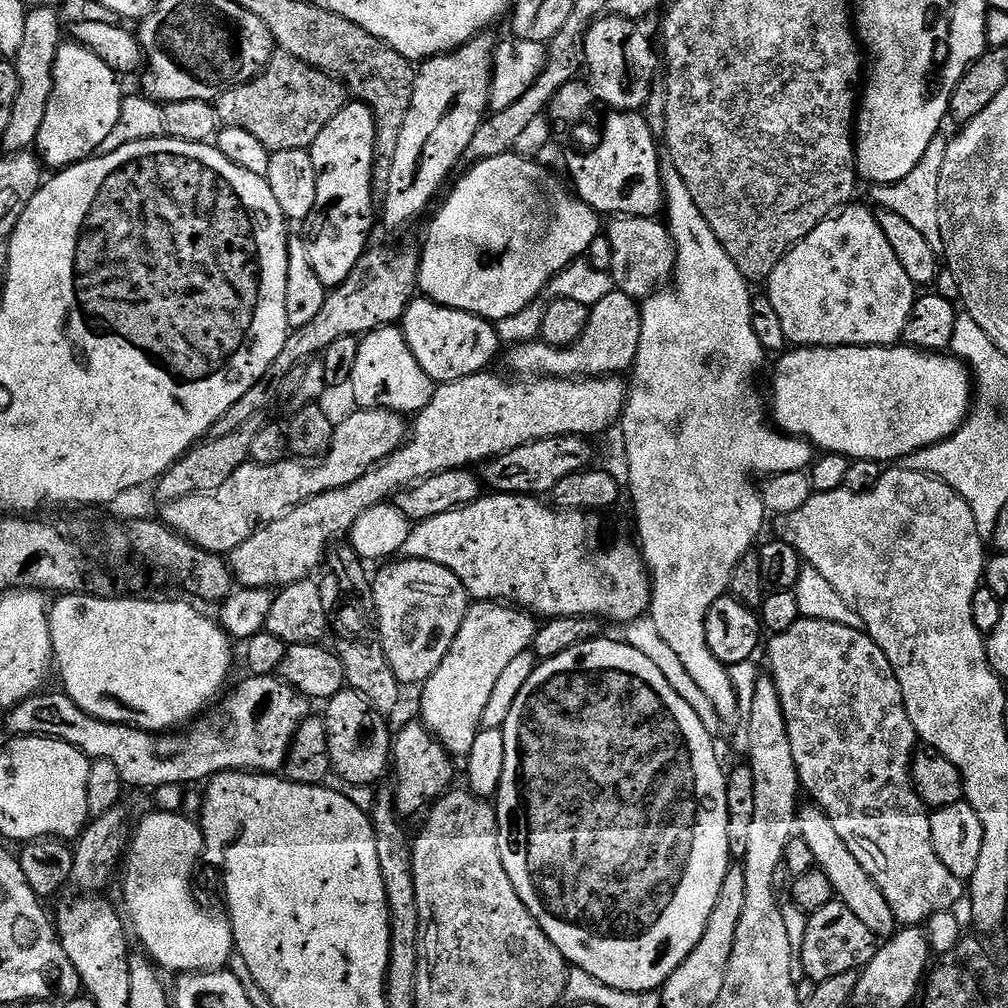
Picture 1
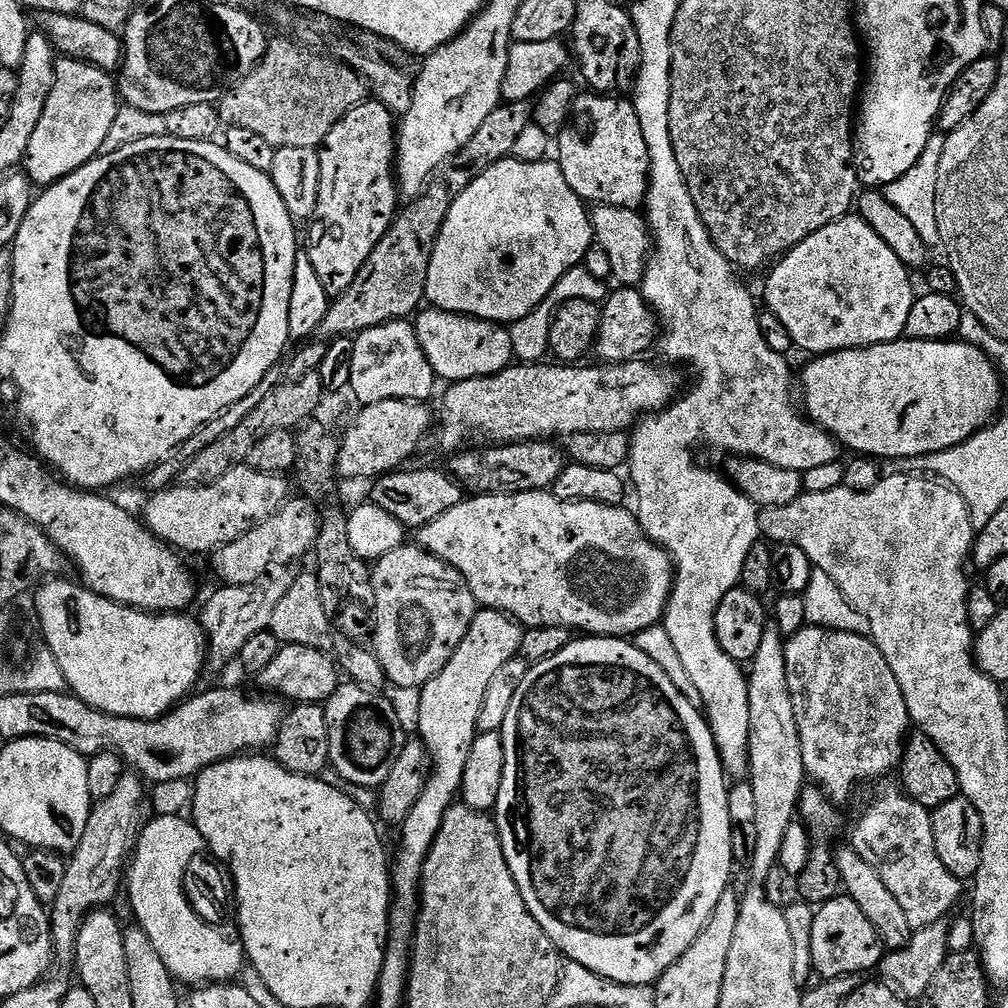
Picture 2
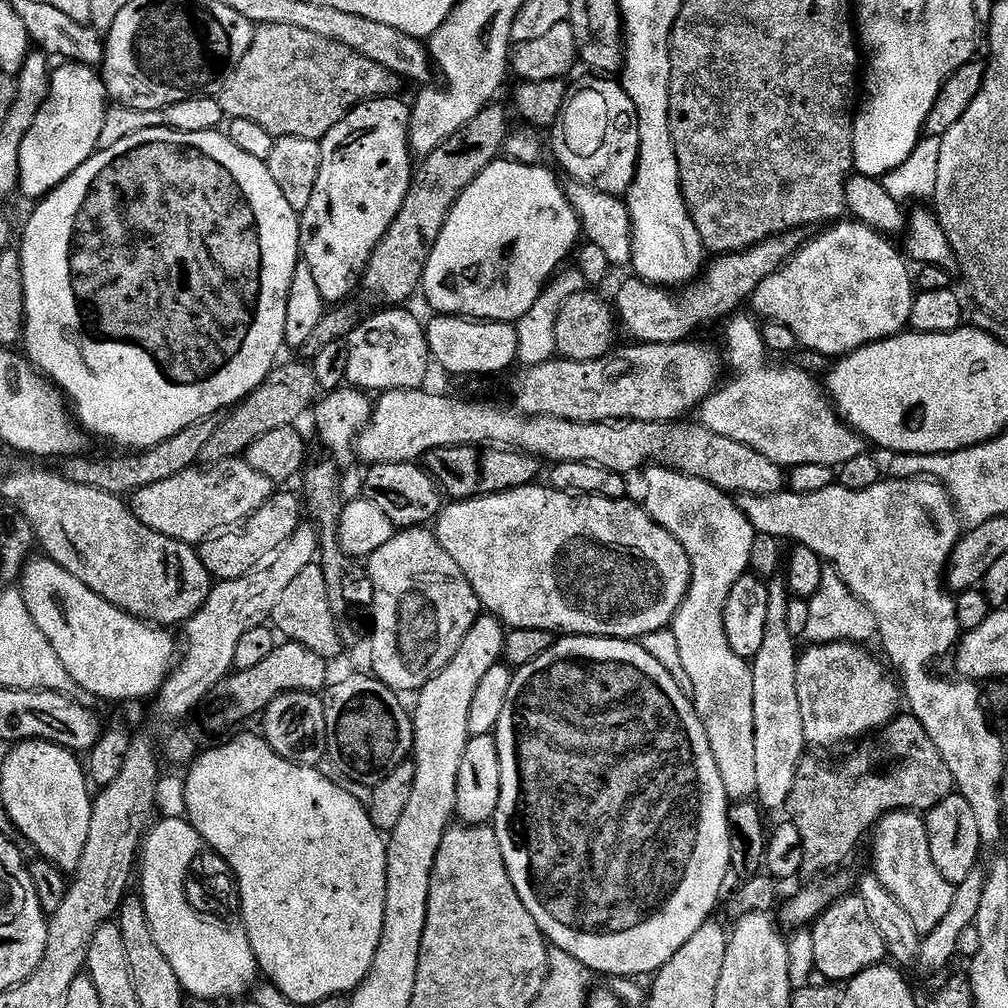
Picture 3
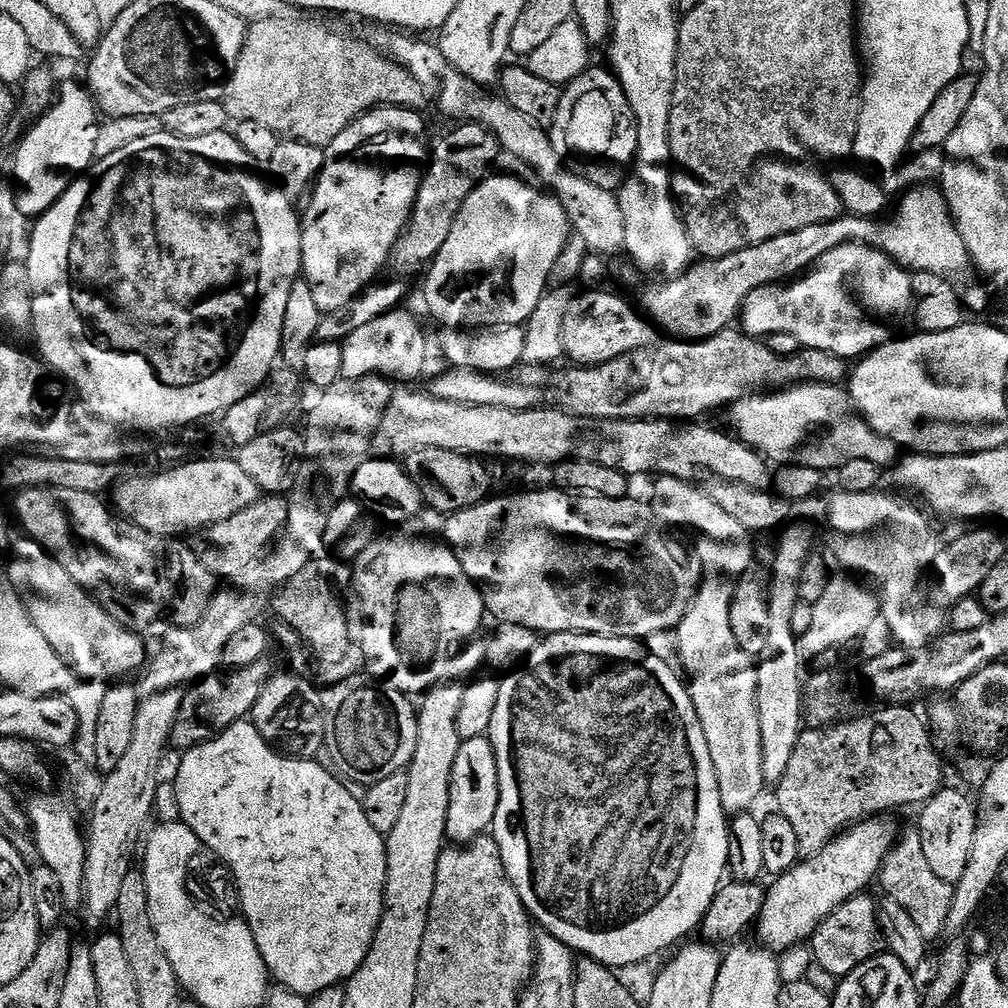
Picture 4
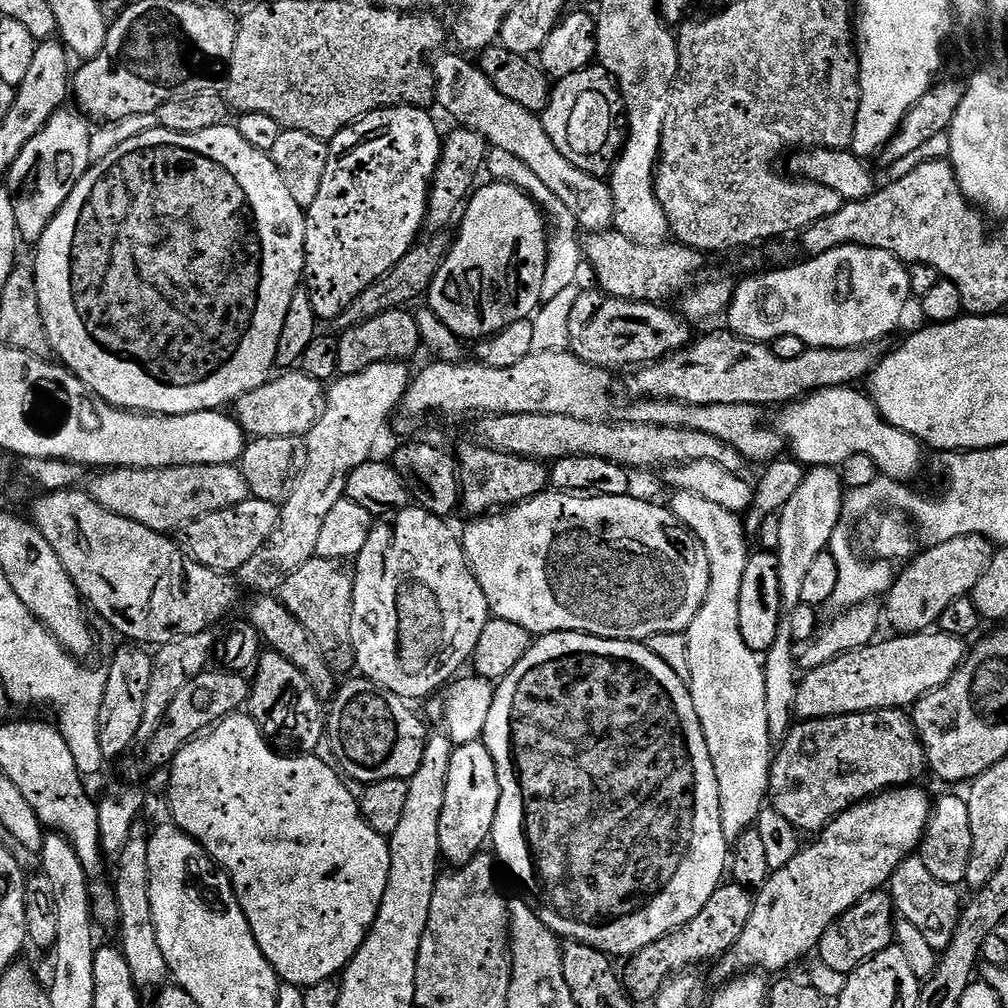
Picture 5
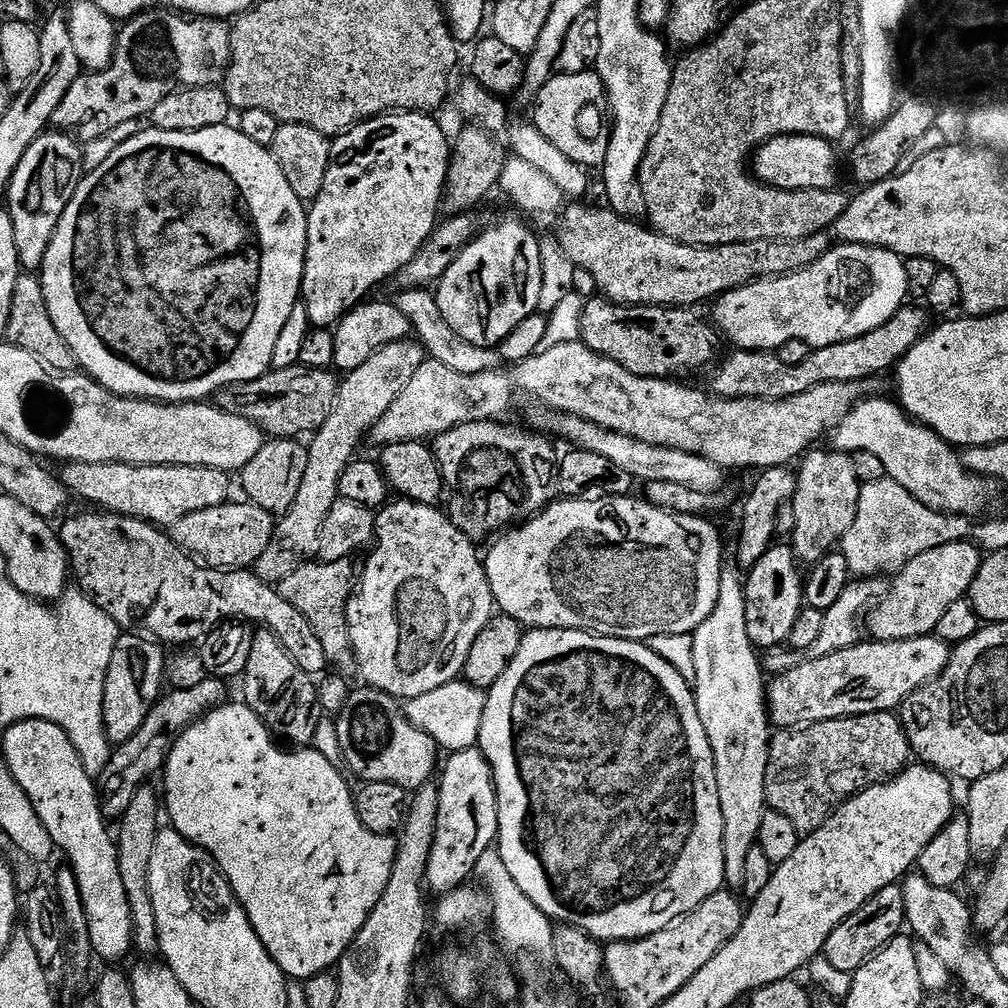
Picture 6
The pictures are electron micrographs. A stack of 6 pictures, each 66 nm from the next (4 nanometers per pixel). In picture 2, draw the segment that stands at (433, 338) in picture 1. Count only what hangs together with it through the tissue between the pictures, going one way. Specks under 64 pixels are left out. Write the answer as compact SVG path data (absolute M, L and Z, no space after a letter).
M428 306L415 317L414 327L422 346L422 354L426 354L426 362L430 362L433 372L441 381L455 382L496 376L513 363L511 334L505 325Z

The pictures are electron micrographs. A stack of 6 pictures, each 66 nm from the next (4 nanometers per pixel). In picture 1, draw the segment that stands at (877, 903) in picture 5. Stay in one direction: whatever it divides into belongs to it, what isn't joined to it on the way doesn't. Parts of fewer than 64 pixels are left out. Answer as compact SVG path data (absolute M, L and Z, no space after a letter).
M839 902L822 906L822 910L809 915L806 926L801 958L807 979L821 984L830 978L838 978L838 974L862 970L870 958L874 958L877 947L878 937L855 916L850 906Z

